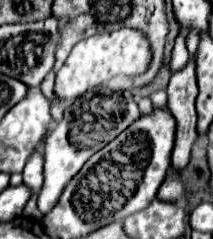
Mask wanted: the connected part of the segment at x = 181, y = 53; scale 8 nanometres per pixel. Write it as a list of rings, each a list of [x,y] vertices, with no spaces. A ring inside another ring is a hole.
[[[181,28],[179,36],[177,36],[177,40],[175,40],[173,58],[171,58],[171,70],[173,70],[173,72],[175,72],[175,70],[181,70],[181,68],[187,64],[187,60],[189,60],[189,52],[187,52],[187,46],[185,46],[187,34],[189,34],[189,30]]]

